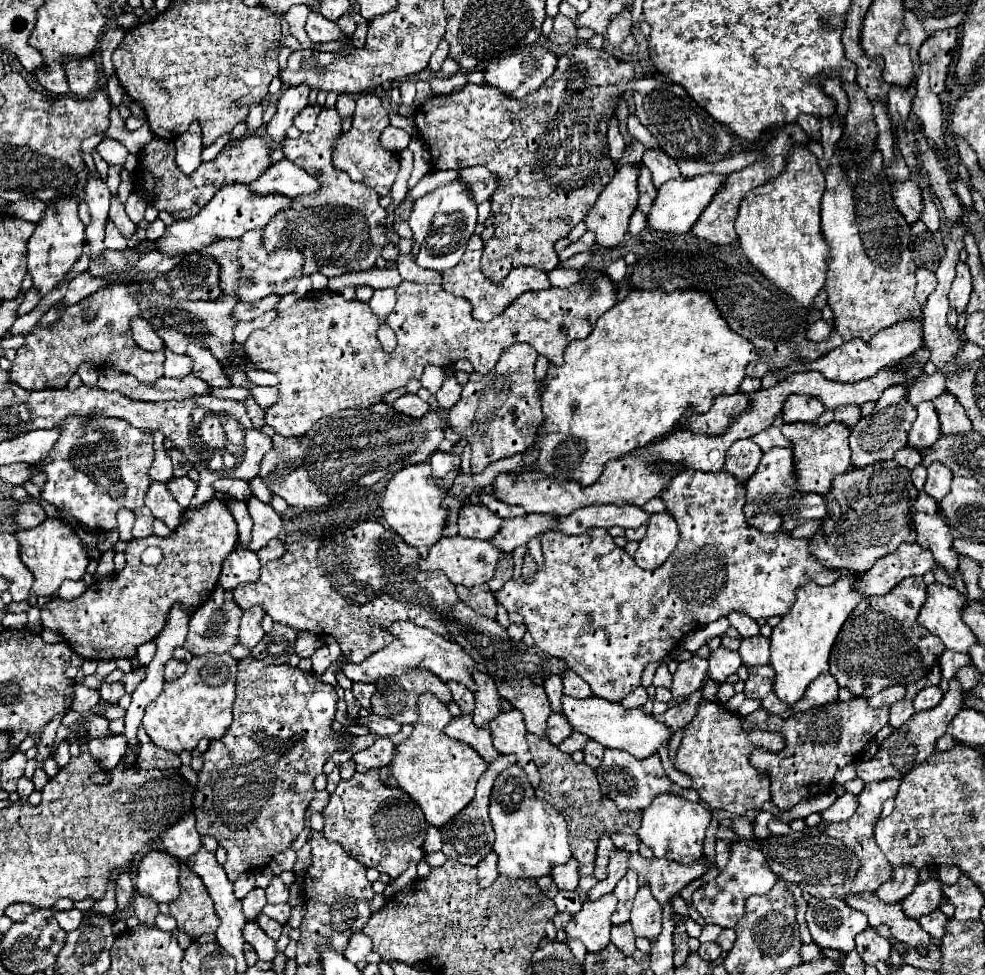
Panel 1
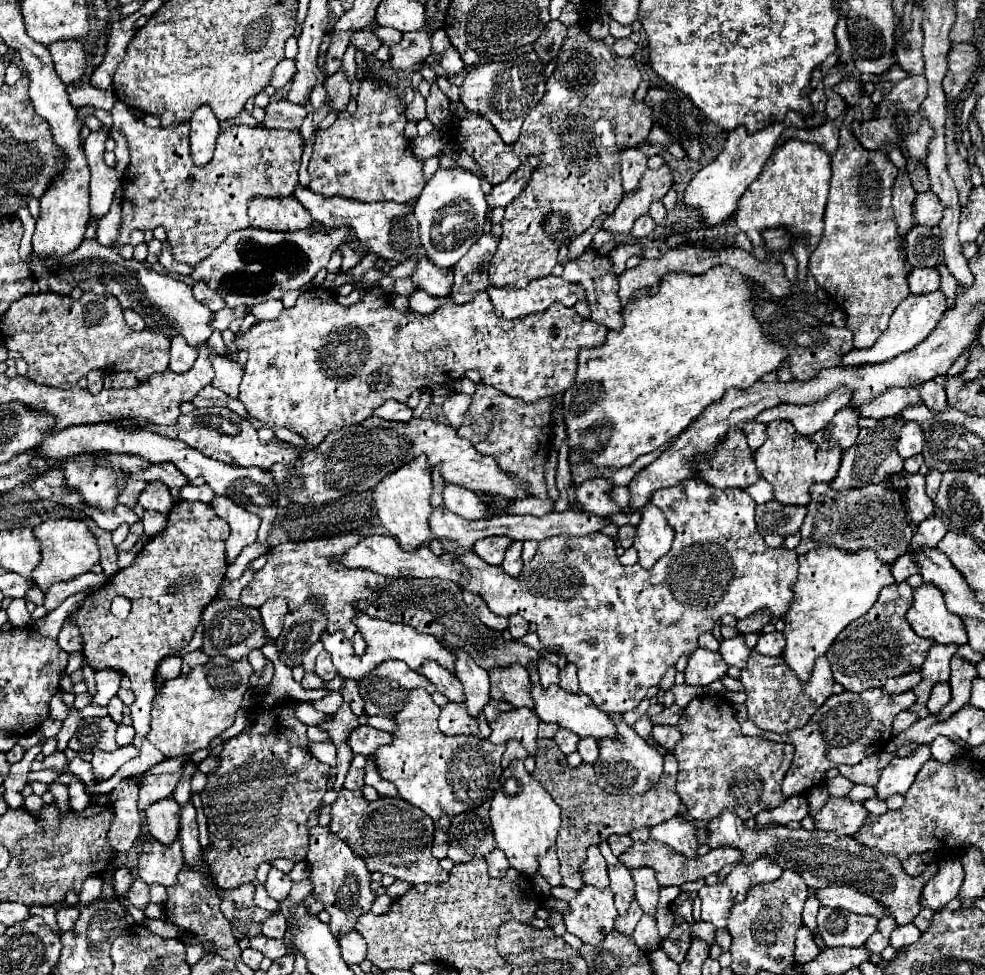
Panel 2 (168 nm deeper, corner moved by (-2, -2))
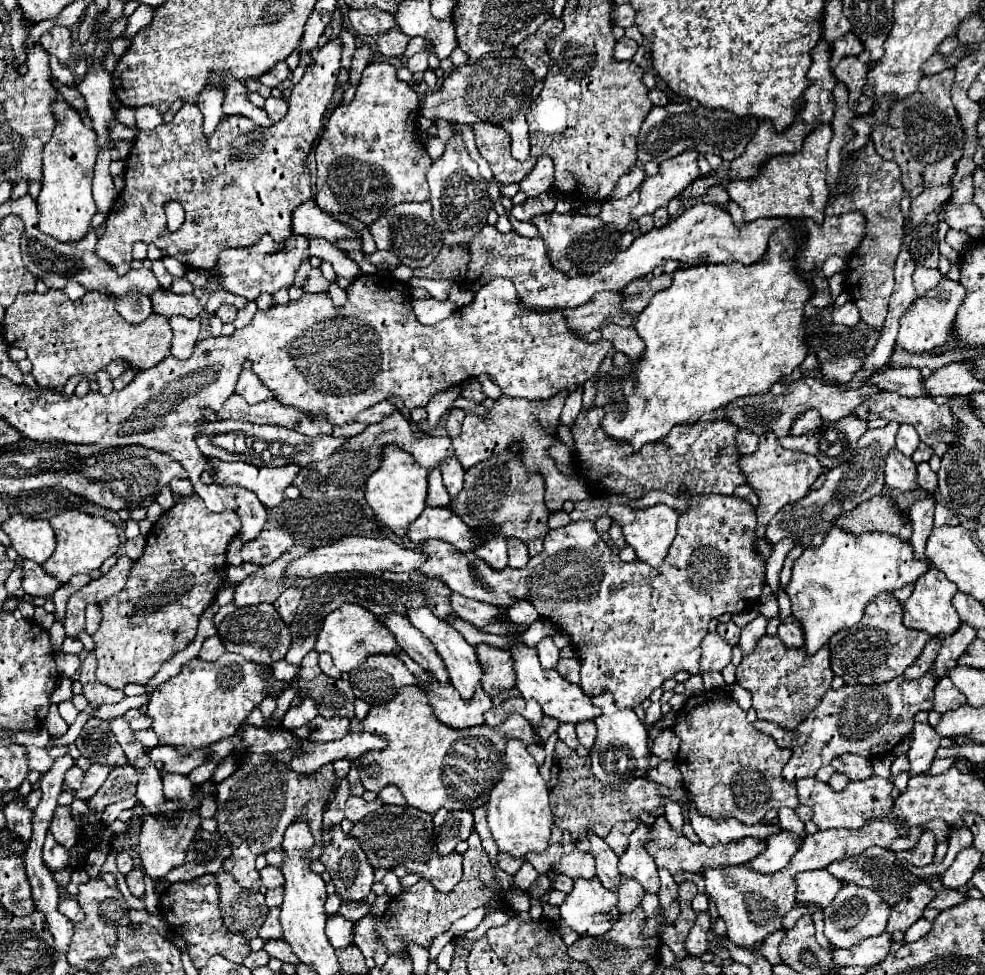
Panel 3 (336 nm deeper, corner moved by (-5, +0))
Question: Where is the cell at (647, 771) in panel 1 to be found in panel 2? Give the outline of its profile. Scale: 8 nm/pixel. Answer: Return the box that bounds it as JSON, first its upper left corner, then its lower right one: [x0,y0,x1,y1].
[593,715,663,795]

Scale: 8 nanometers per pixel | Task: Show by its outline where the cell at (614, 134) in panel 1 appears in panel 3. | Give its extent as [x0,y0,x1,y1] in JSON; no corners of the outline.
[614,165,646,199]

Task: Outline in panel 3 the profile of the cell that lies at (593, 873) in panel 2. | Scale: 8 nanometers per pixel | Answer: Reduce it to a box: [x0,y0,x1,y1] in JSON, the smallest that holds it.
[554,851,596,879]

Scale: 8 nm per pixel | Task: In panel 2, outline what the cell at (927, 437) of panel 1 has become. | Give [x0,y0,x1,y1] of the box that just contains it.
[897,423,923,459]

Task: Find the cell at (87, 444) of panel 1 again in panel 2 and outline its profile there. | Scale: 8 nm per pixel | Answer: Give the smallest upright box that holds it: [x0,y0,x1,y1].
[63,453,125,509]

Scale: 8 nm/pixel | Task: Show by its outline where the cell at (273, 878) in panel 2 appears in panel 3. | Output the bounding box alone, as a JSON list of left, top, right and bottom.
[260,867,284,889]

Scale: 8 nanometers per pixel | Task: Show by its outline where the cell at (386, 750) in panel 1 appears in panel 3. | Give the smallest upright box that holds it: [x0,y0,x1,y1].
[378,785,406,805]

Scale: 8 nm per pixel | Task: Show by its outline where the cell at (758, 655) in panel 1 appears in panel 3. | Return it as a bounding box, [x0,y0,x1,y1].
[778,617,802,647]

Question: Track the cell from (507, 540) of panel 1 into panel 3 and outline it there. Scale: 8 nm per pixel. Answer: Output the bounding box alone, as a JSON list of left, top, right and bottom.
[474,537,508,569]

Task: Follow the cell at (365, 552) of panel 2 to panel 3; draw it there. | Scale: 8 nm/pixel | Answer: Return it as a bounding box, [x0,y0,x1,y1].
[286,537,426,577]

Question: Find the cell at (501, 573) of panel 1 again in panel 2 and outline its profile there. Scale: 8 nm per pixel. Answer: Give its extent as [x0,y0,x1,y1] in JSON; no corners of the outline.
[503,541,523,577]

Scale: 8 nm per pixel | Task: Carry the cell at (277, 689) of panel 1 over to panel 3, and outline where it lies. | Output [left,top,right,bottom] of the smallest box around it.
[216,753,336,891]

